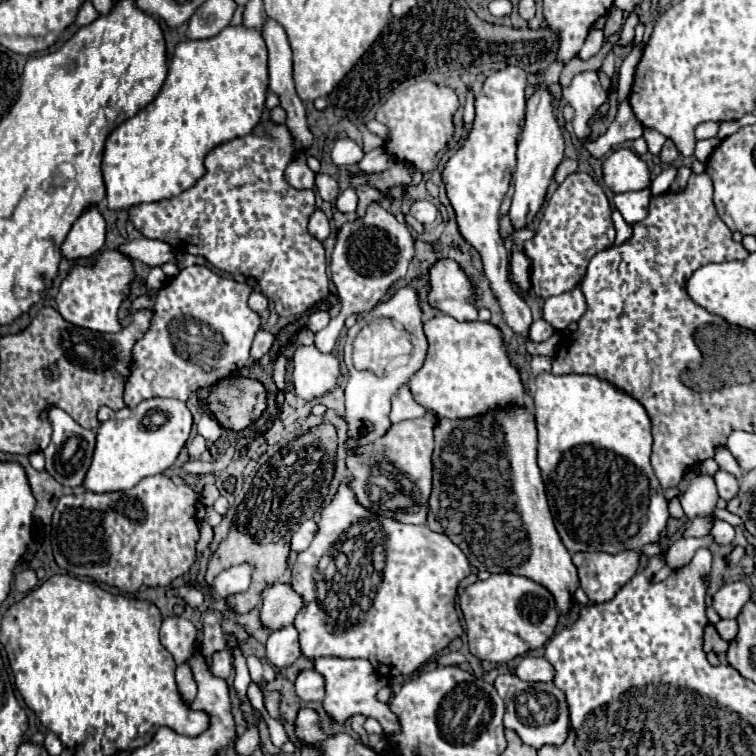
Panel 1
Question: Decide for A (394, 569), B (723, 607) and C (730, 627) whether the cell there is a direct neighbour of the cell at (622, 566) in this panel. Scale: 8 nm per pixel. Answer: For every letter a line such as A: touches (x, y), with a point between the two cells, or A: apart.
A: apart
B: apart
C: apart

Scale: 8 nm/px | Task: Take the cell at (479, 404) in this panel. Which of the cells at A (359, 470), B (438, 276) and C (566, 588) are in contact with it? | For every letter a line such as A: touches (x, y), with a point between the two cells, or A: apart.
A: touches (433, 412)
B: touches (458, 319)
C: touches (481, 413)

